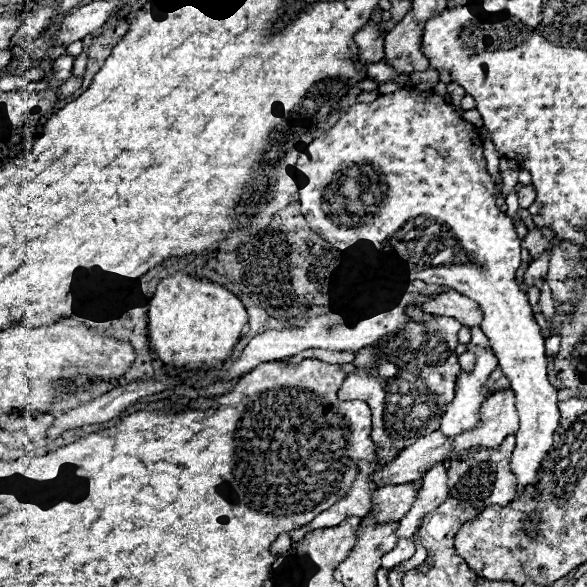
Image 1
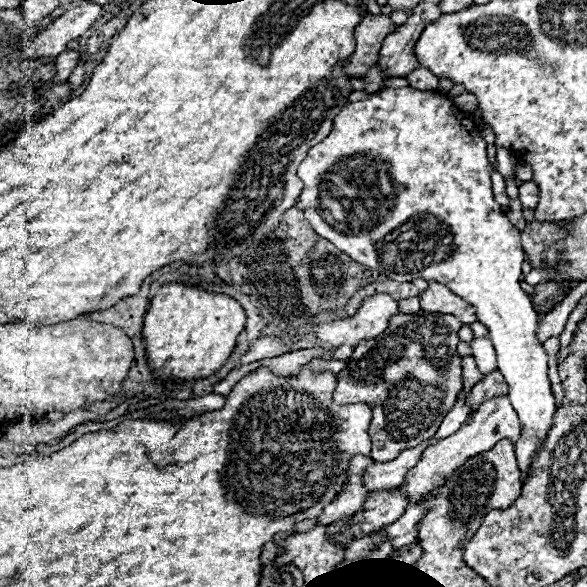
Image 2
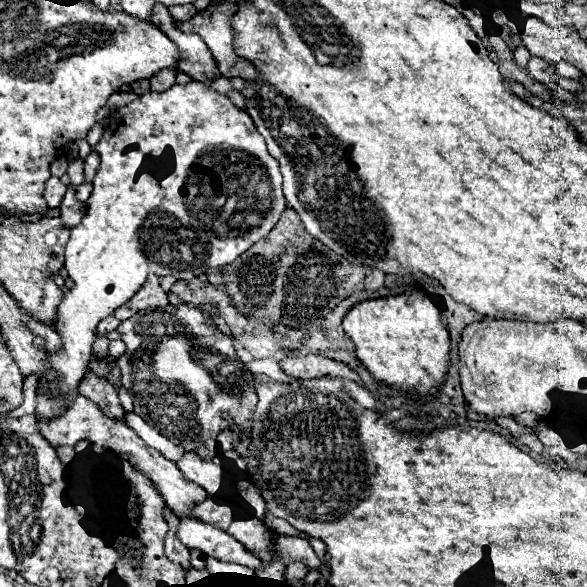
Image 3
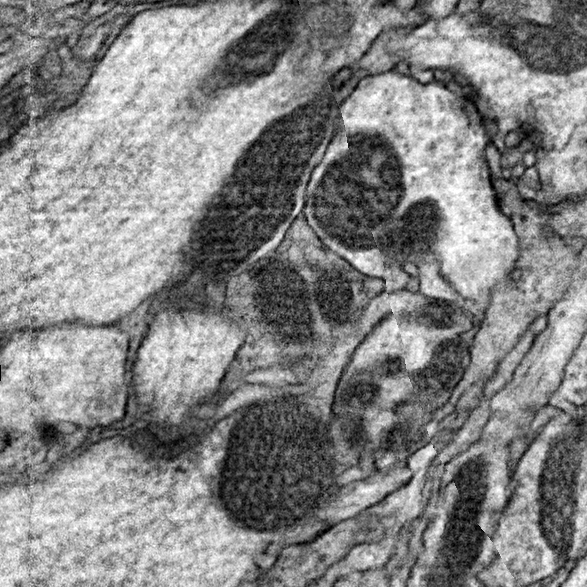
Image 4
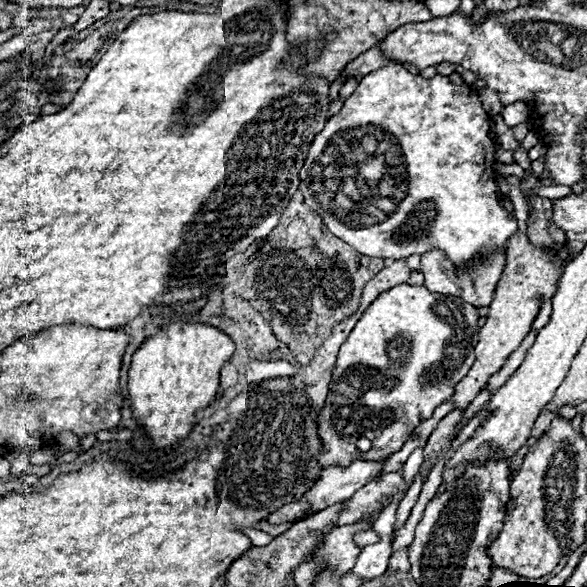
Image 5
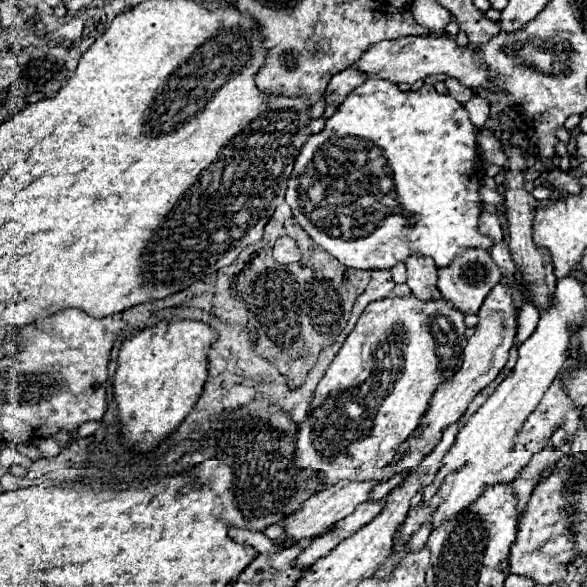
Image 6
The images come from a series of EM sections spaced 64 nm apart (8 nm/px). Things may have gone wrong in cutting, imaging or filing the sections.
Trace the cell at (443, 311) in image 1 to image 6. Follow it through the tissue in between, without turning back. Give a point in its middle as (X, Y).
(422, 274)

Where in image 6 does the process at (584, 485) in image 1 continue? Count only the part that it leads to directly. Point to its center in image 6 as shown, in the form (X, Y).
(558, 523)

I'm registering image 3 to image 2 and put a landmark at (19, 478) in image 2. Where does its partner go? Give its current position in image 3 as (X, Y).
(567, 478)

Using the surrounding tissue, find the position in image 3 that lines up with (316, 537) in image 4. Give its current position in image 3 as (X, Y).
(273, 529)

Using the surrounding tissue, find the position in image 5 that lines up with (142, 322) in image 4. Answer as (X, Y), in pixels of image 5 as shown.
(138, 327)

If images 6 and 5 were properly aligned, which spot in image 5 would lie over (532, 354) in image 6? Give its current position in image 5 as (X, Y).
(546, 340)

